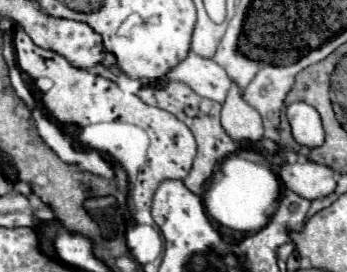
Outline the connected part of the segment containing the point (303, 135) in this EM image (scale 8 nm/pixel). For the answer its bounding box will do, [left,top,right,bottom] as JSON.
[288,103,324,147]

